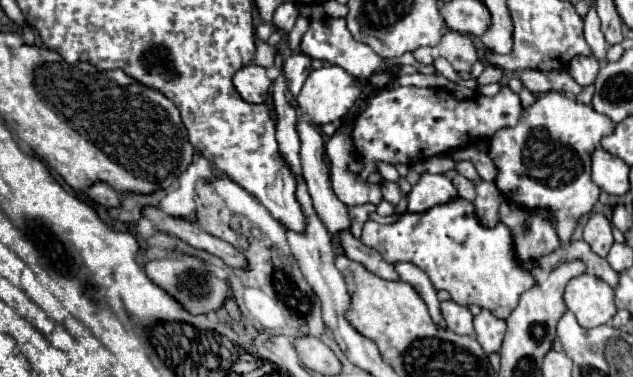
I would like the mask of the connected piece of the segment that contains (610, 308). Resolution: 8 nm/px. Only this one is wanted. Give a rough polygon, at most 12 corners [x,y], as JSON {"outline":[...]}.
{"outline":[[579,274],[565,286],[565,306],[583,328],[607,324],[613,288]]}

